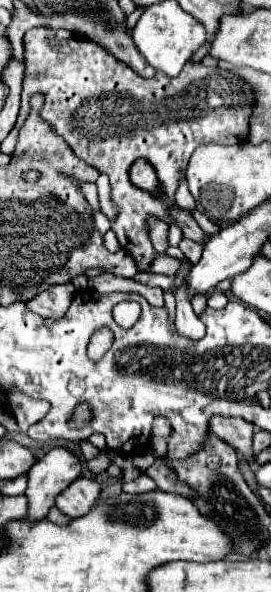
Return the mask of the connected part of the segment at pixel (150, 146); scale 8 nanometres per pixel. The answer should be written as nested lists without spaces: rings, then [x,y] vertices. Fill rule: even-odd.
[[[34,28],[34,42],[42,42],[42,52],[34,52],[34,62],[28,62],[26,72],[26,104],[20,106],[18,122],[22,122],[30,112],[30,96],[36,90],[42,90],[50,96],[50,126],[52,130],[64,138],[64,142],[78,154],[82,162],[94,166],[98,172],[110,178],[112,200],[120,208],[112,230],[118,236],[120,246],[136,260],[138,272],[150,272],[152,260],[156,252],[152,250],[152,242],[148,236],[148,218],[156,216],[168,224],[174,224],[170,216],[170,208],[176,206],[174,194],[180,184],[180,174],[186,170],[186,164],[200,144],[222,142],[222,144],[240,144],[242,136],[248,136],[250,116],[254,108],[254,90],[240,76],[218,68],[202,66],[200,62],[188,62],[186,68],[176,78],[162,76],[158,72],[154,78],[146,80],[130,70],[126,64],[114,60],[104,48],[88,42],[84,38],[76,38],[76,34],[68,30],[50,30],[50,28]],[[146,158],[158,174],[160,194],[144,192],[130,184],[128,170],[134,160]]]

